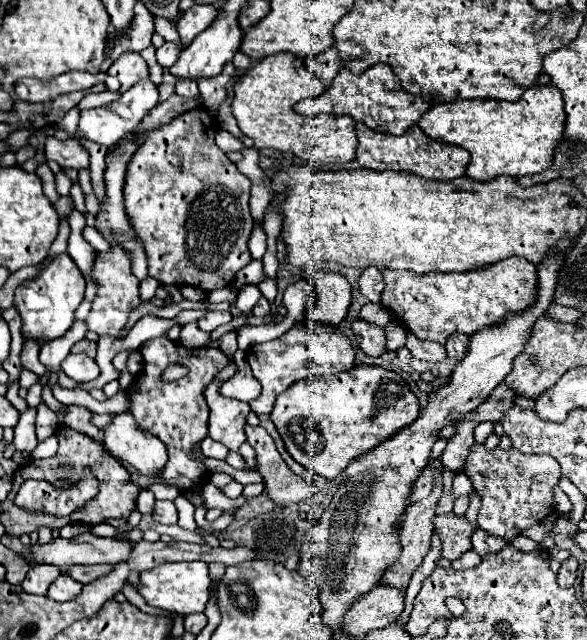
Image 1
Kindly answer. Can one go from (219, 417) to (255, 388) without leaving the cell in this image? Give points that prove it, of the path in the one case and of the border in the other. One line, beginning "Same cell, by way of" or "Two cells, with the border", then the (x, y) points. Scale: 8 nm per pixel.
Two cells, with the border (231, 362), (235, 363), (237, 373), (221, 385), (220, 393), (230, 399), (249, 402)

